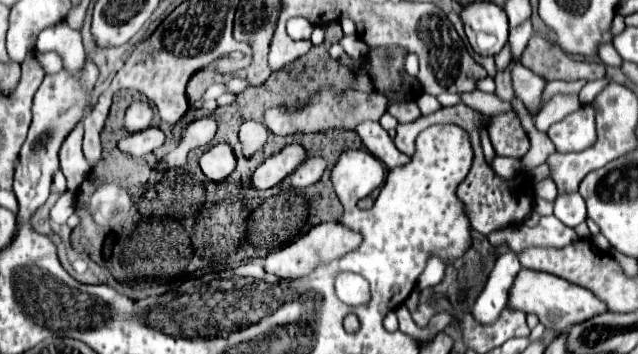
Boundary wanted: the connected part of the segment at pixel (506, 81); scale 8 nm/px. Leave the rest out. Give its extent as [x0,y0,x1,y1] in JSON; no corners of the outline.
[494,65,516,101]

